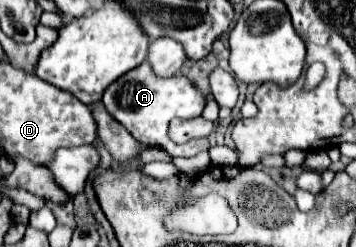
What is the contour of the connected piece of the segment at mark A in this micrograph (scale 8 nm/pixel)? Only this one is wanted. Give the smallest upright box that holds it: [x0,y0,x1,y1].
[103,62,209,158]

